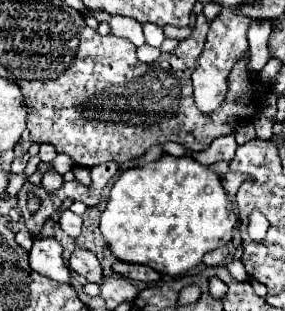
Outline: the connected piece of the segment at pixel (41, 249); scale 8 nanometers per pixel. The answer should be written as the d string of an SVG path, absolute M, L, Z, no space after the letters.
M55 238L35 240L33 248L29 250L29 262L35 272L57 282L69 282L71 278L71 270L65 266L61 256L61 244Z

